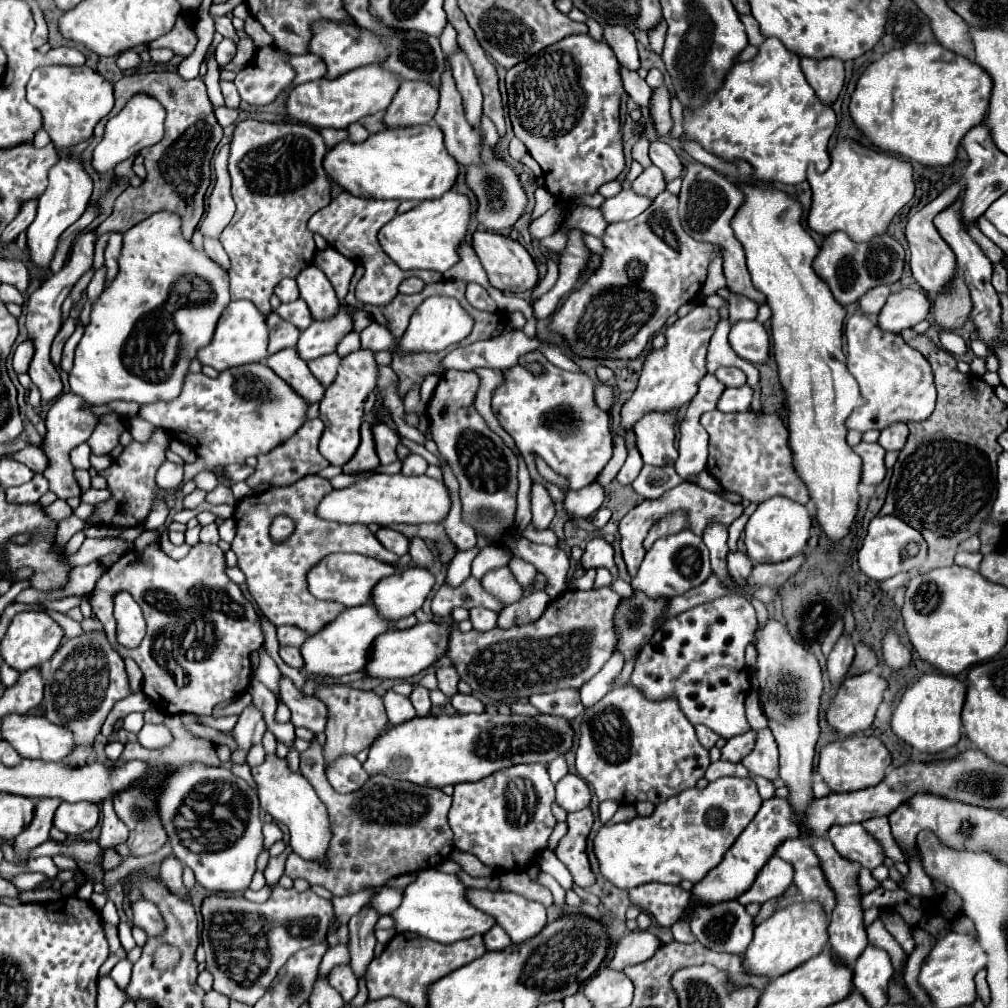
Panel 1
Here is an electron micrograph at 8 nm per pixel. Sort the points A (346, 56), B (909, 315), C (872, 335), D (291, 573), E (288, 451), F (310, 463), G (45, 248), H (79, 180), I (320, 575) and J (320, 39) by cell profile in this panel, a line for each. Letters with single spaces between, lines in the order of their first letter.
A J
B
C
D
E F
G H
I

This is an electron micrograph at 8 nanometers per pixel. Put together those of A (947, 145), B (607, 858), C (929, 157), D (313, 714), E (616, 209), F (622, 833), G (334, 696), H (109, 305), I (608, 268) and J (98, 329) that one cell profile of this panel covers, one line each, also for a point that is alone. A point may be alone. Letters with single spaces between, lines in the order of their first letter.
A C
B F
D
E
G
H J
I

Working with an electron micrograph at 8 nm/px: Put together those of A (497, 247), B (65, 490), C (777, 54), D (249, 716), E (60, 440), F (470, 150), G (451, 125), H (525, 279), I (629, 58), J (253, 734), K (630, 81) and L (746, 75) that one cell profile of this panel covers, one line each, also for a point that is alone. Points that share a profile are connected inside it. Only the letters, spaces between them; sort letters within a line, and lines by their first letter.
A H
B E
C L
D J
F G
I
K

